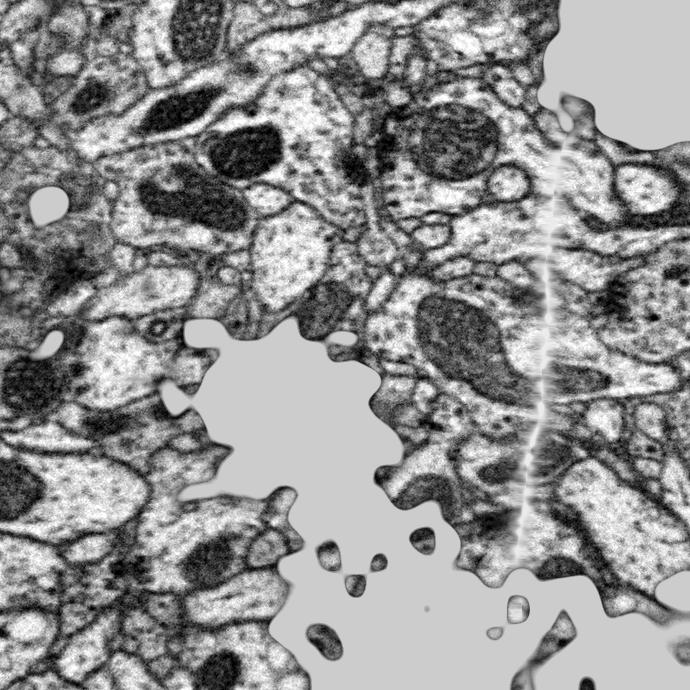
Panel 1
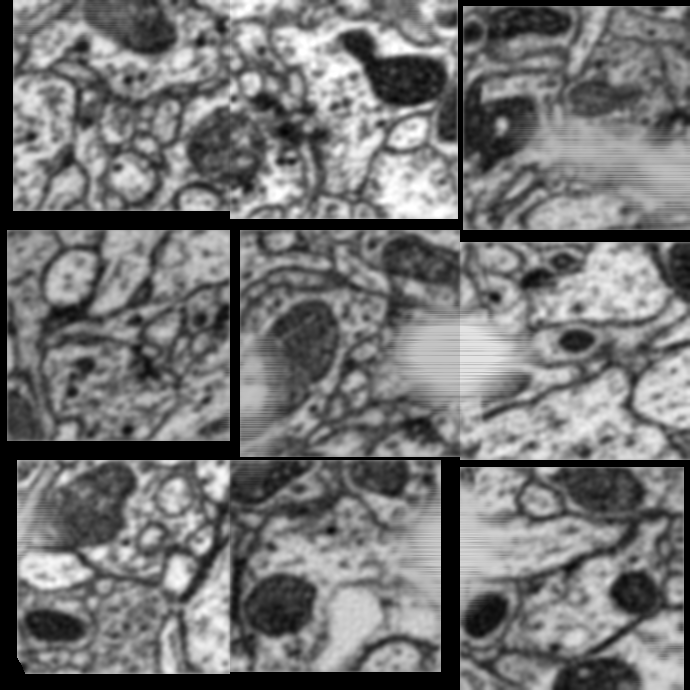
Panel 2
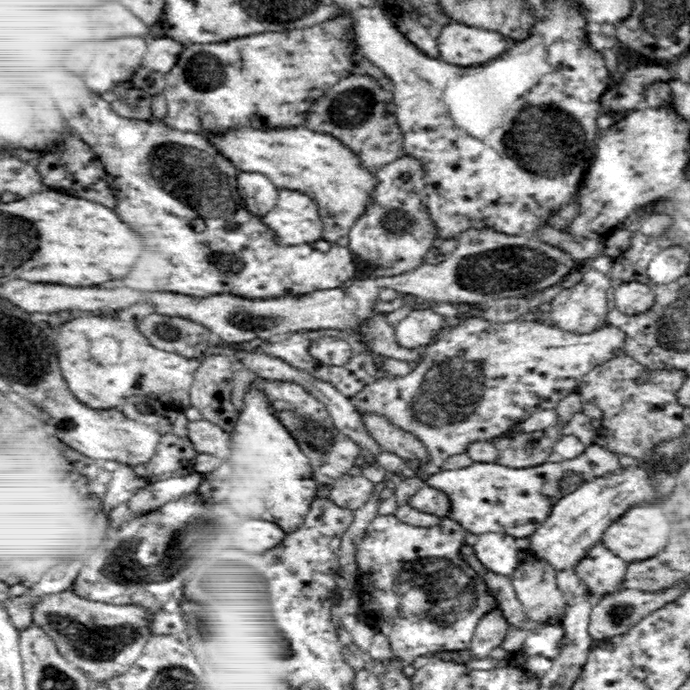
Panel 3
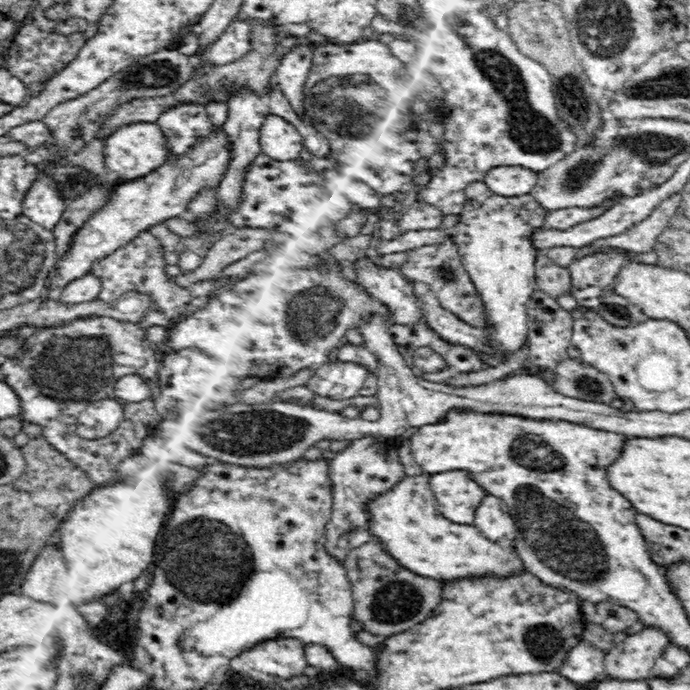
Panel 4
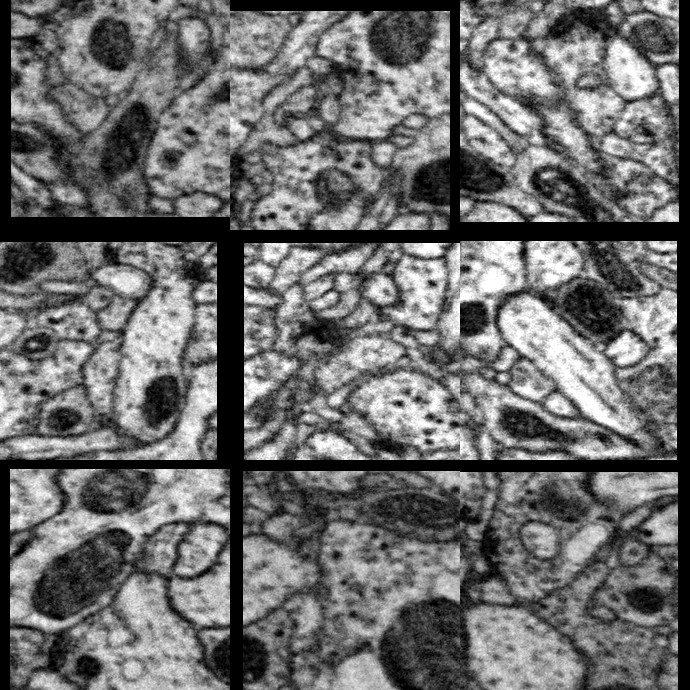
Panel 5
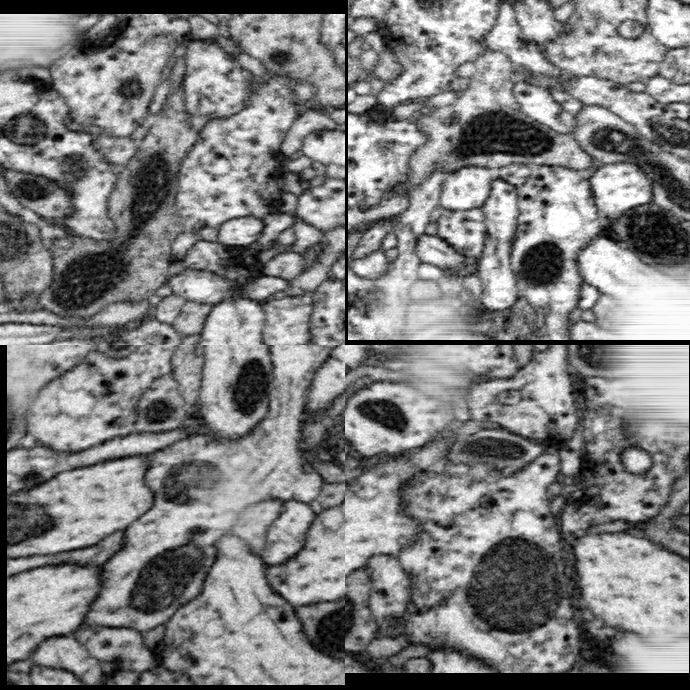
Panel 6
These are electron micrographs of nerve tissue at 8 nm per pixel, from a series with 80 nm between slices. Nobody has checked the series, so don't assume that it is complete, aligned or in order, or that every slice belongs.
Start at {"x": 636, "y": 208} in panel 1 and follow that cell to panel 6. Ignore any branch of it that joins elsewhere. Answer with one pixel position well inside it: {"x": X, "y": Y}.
{"x": 619, "y": 187}

